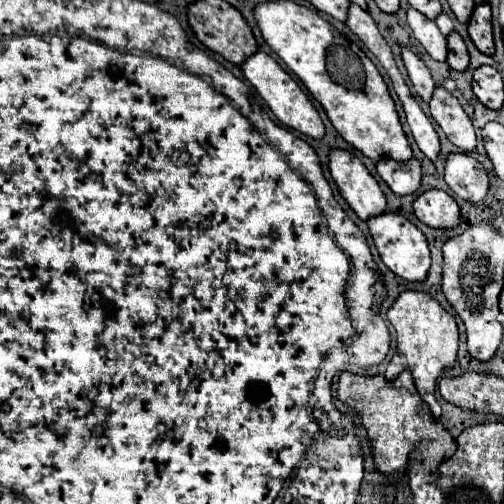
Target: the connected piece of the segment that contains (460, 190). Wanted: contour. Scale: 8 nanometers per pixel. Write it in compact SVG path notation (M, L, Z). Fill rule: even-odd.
M451 154L445 164L445 182L463 200L483 202L489 186L485 168L469 154Z

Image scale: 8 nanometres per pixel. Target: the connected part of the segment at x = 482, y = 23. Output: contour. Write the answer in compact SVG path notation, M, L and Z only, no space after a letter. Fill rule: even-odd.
M489 4L475 6L475 12L469 20L469 36L473 44L479 48L479 52L493 56L495 44L493 44L493 34L491 34L491 6Z

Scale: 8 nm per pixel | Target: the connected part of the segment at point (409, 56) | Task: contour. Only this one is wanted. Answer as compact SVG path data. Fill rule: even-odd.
M403 48L401 54L403 54L403 62L405 62L405 68L409 72L409 78L411 78L415 92L423 98L423 102L429 102L433 96L435 84L433 84L433 78L429 74L425 62L421 58L417 58L409 48Z

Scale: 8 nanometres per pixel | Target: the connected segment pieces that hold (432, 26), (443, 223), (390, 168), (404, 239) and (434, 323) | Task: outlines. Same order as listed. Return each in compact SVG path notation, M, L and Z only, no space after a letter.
M409 8L407 12L407 22L415 34L415 38L421 42L421 46L429 52L429 56L433 60L445 62L447 58L447 38L439 32L437 24L429 18L423 18L423 14L419 14L415 8Z
M427 190L413 202L415 216L431 228L455 228L461 224L457 202L443 190Z
M415 158L409 162L381 160L377 164L377 174L397 196L413 194L421 184L421 164Z
M385 212L381 216L369 218L367 226L369 226L371 238L381 254L381 260L393 274L401 276L407 282L423 282L427 278L429 266L431 266L431 256L429 256L427 240L417 226L413 226L405 216L393 214L393 212Z
M405 290L395 300L395 304L389 308L387 320L391 322L391 326L397 332L397 354L389 362L385 378L395 380L395 376L399 376L403 370L411 370L411 376L413 376L419 396L431 408L433 420L439 420L441 406L435 398L435 386L437 386L437 380L445 374L445 370L455 366L457 336L459 336L455 318L451 314L447 314L437 304L437 300L433 300L429 294Z

